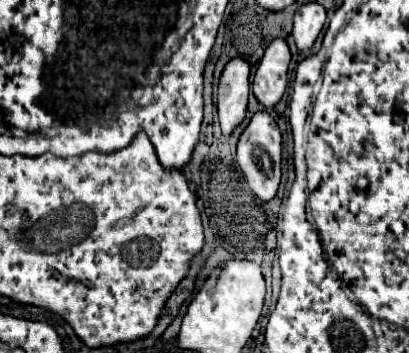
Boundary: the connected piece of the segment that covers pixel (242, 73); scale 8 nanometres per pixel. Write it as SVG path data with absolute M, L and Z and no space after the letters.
M243 57L231 59L221 73L217 109L223 135L229 135L245 117L249 97L249 75L251 63Z

